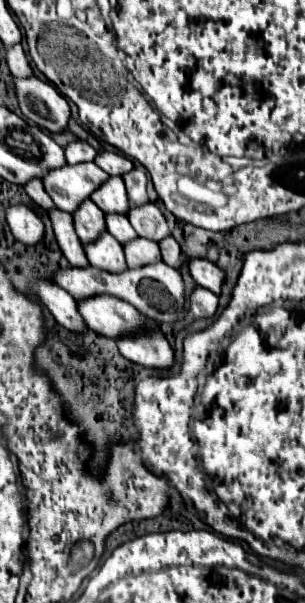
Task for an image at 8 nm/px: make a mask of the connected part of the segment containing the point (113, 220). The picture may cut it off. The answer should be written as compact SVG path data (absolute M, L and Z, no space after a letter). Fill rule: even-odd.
M106 215L106 225L108 225L108 233L112 233L112 237L116 237L116 241L120 241L120 245L124 245L122 241L132 241L132 237L138 237L138 233L132 229L130 221L122 215Z

